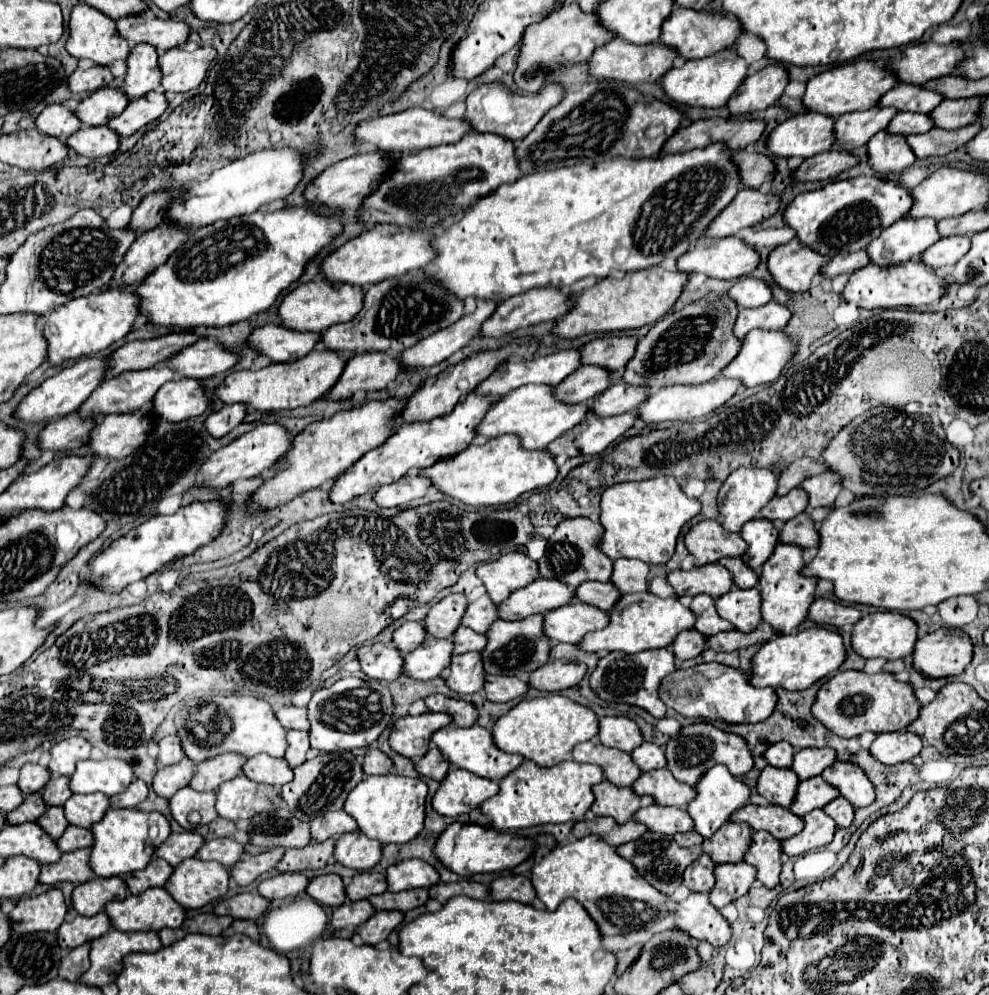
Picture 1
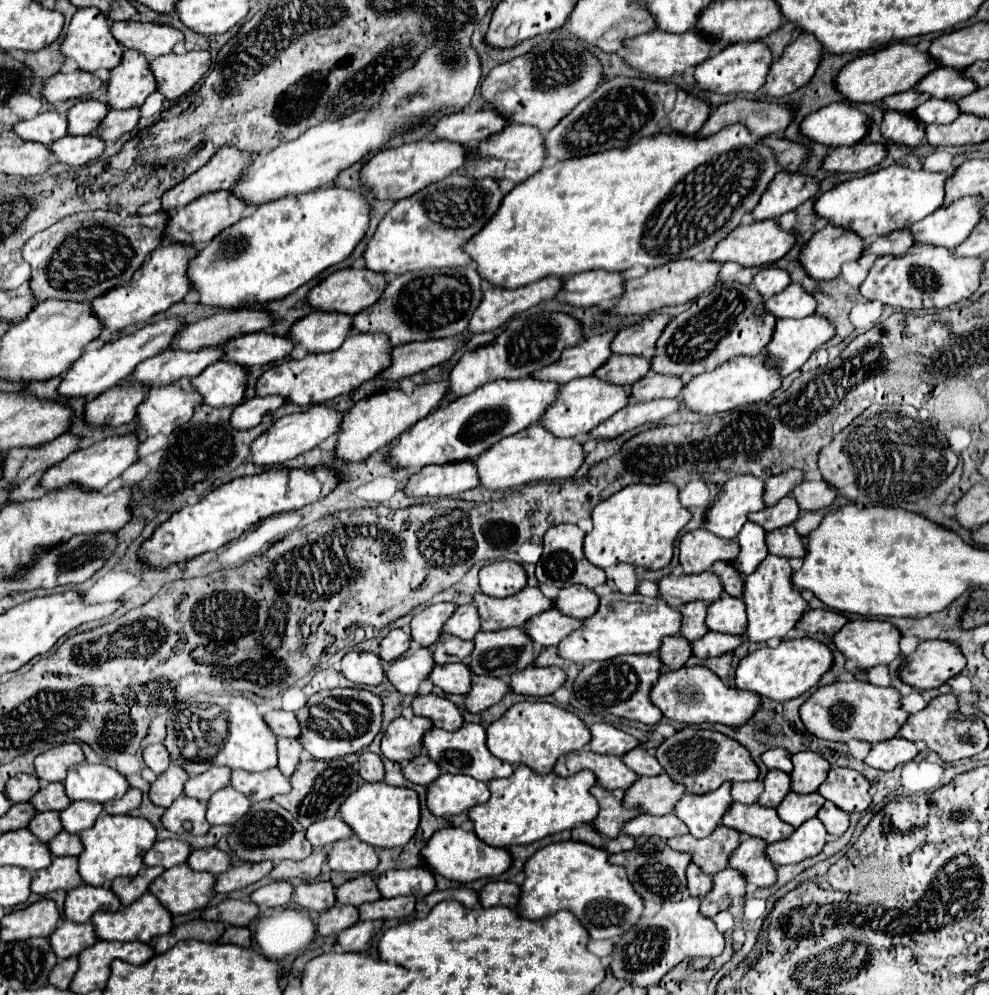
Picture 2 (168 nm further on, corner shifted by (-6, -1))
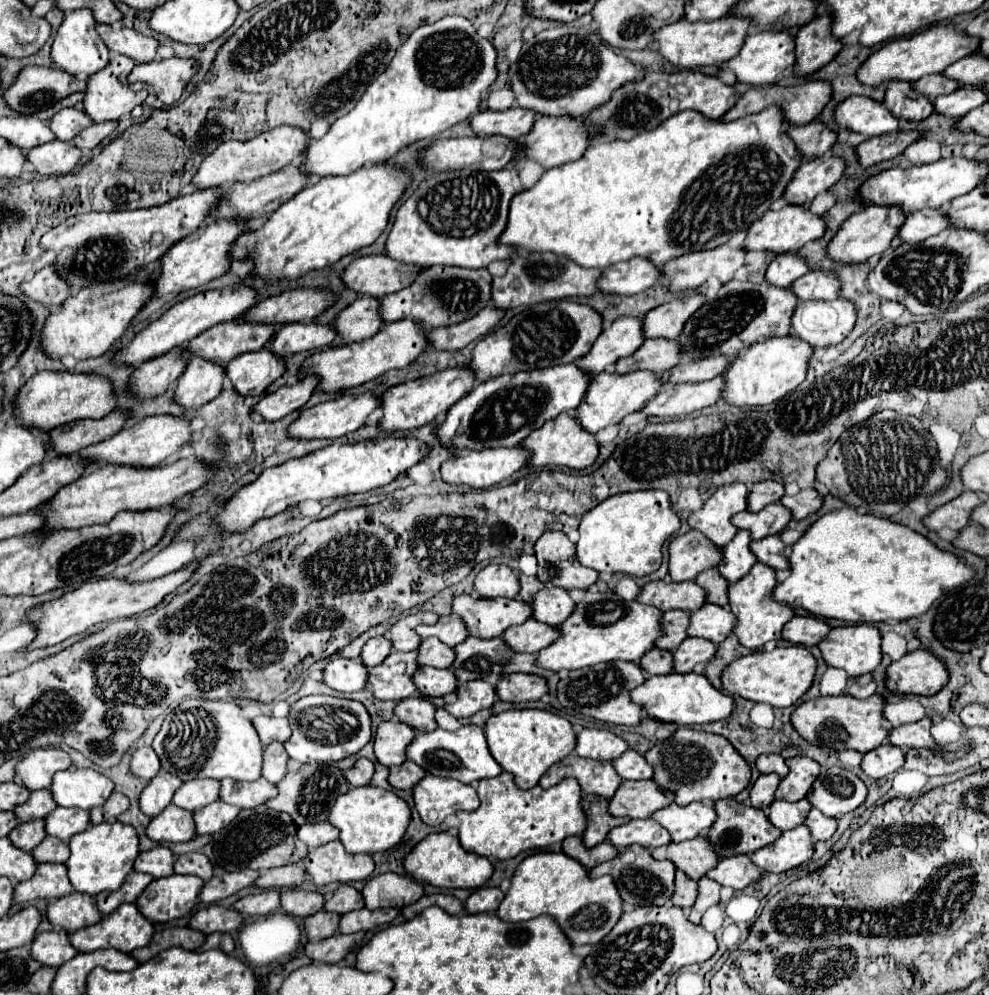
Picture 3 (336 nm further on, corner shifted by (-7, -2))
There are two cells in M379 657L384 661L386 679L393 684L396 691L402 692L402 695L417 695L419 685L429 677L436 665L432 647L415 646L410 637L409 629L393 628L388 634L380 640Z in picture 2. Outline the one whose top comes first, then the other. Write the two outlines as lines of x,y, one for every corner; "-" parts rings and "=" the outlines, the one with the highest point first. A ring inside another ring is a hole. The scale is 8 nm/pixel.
393,628
380,641
378,655
386,662
397,660
397,657
402,656
402,653
407,653
414,646
410,631
405,628
=
412,646
397,660
384,661
386,679
402,695
417,695
419,685
429,677
436,665
432,647

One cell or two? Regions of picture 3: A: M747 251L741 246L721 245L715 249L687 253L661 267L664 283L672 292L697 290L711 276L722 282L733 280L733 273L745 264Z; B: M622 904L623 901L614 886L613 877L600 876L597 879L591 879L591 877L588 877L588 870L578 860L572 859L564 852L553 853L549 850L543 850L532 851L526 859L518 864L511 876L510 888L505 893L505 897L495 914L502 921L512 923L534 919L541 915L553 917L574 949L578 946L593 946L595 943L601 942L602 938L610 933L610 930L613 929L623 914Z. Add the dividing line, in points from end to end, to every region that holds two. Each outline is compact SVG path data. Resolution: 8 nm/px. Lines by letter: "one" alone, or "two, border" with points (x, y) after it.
A: one
B: one

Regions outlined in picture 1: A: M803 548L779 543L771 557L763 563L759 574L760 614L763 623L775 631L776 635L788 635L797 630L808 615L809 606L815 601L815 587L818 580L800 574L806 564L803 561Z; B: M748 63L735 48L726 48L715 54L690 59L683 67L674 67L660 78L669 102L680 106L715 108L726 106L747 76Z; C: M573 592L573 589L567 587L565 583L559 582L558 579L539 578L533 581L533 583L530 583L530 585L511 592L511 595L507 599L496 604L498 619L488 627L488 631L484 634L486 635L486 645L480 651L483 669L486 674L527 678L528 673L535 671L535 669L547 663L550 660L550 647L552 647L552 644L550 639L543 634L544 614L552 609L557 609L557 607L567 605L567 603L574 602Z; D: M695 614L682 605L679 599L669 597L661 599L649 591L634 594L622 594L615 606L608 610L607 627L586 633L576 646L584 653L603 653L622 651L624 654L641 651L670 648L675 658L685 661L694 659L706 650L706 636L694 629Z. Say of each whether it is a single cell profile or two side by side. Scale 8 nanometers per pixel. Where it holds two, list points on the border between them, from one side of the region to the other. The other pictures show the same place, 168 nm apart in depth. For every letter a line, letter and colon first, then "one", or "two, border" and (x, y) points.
A: one
B: one
C: two, border (543, 614), (531, 614), (518, 620), (498, 619)
D: two, border (693, 629), (681, 630), (672, 639), (670, 647)

